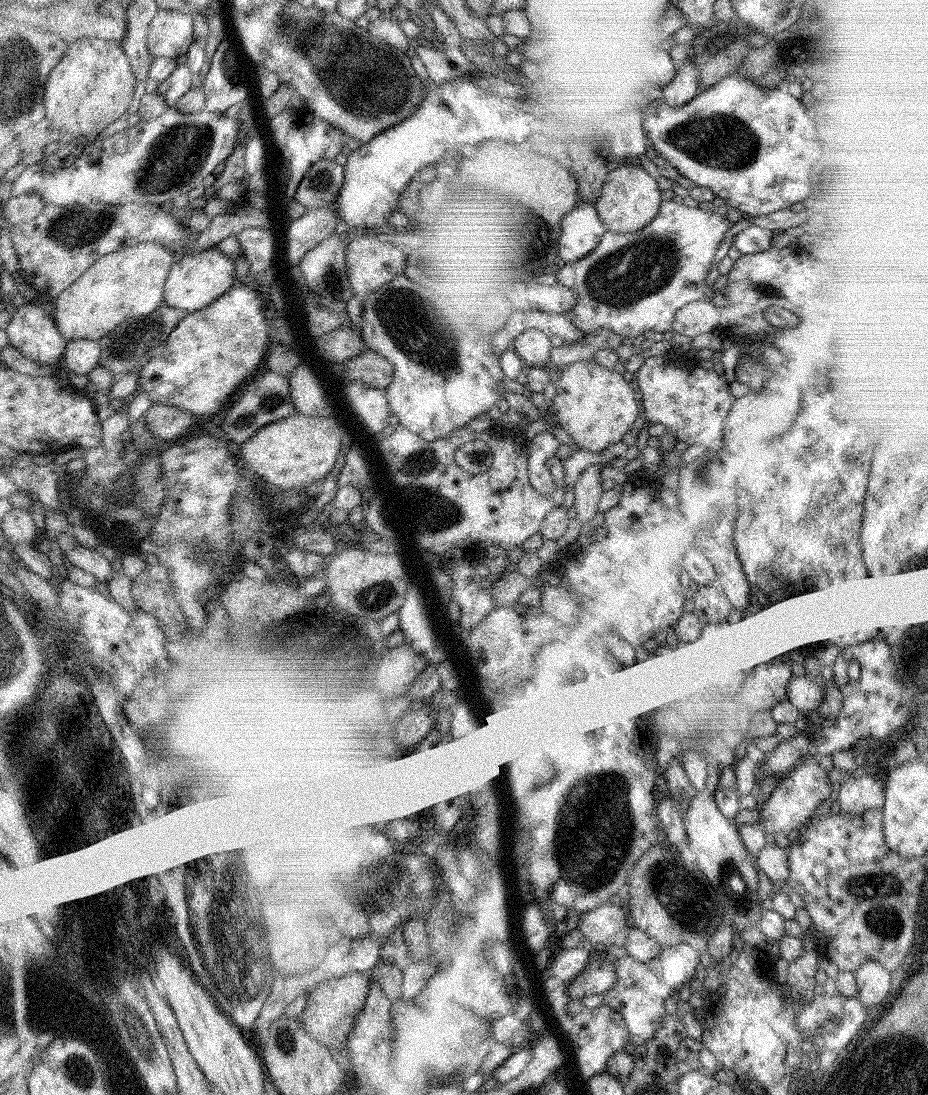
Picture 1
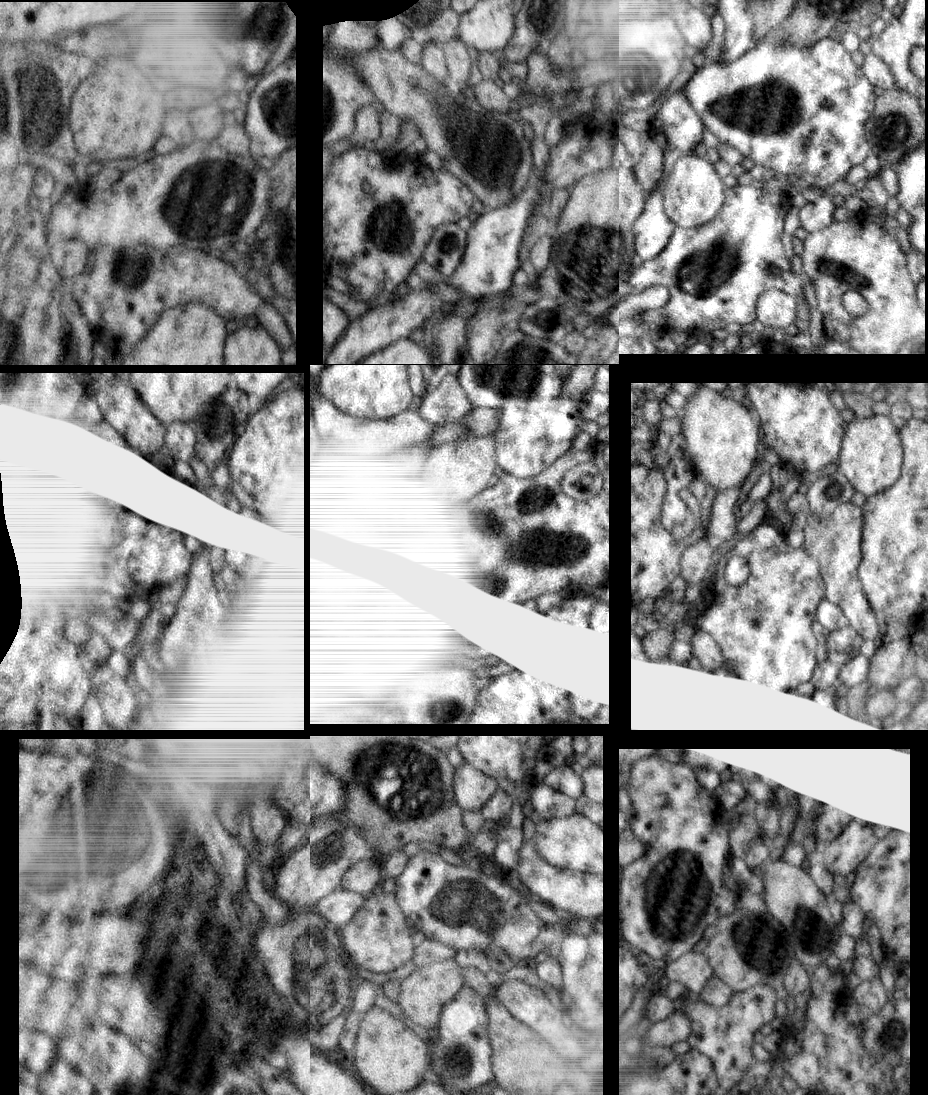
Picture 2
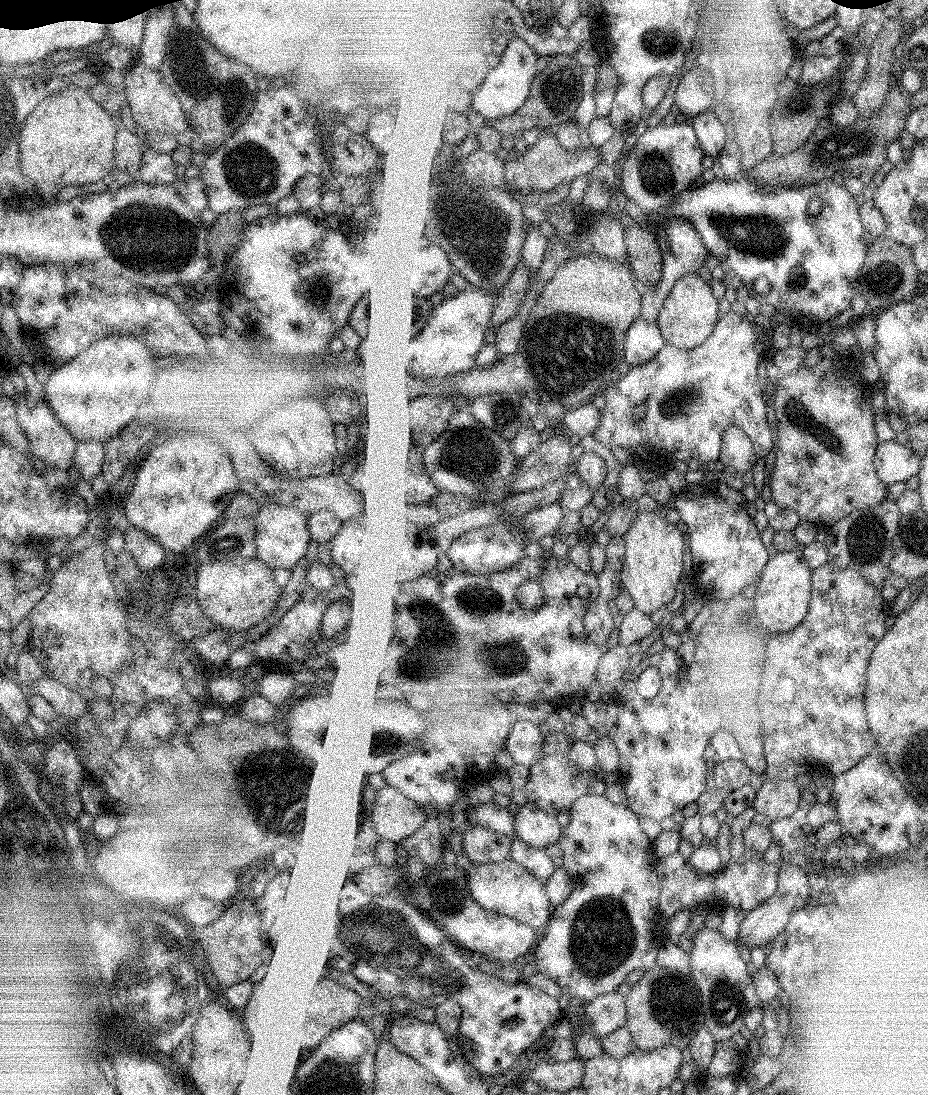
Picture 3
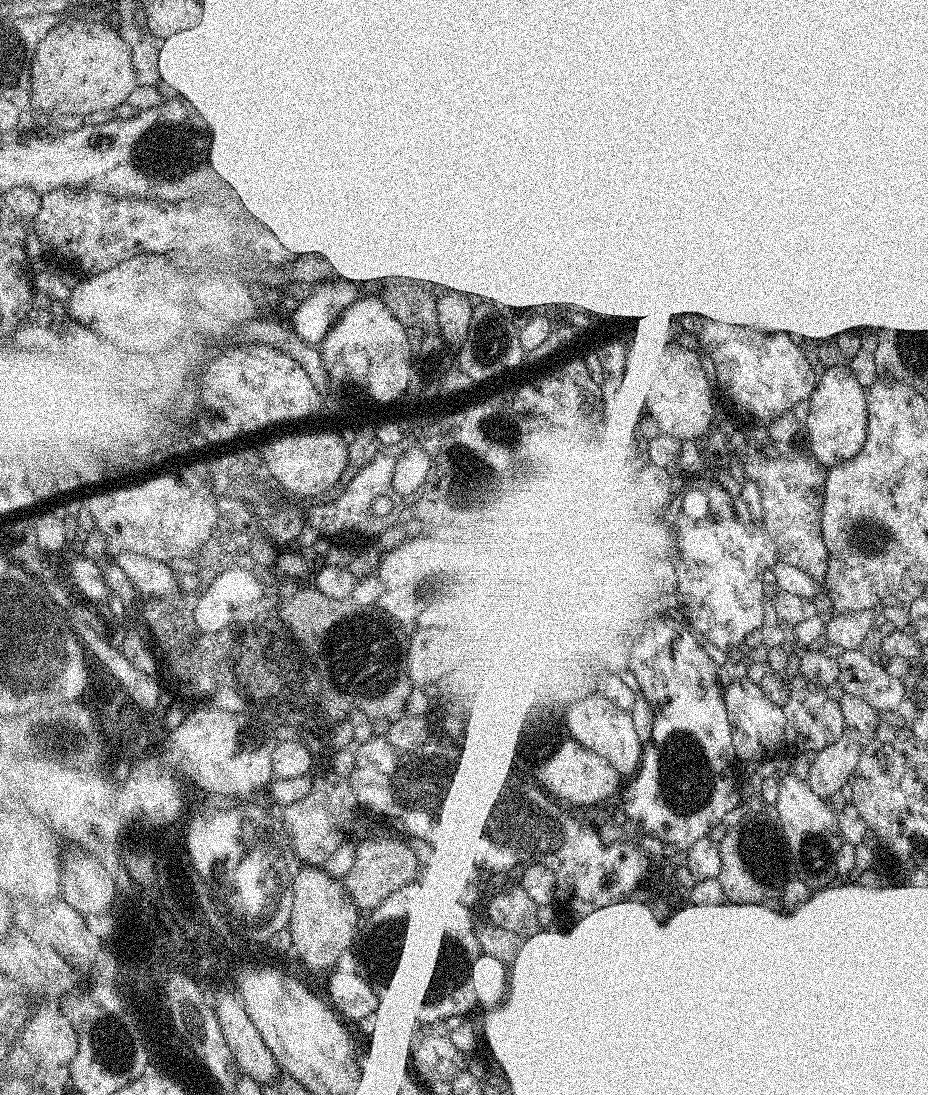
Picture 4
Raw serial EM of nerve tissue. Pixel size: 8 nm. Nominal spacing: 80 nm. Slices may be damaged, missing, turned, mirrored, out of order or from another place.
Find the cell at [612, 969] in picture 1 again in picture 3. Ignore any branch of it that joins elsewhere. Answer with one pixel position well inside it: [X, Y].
[557, 1077]

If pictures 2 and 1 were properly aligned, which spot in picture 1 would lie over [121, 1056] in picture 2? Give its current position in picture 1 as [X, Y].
[35, 950]

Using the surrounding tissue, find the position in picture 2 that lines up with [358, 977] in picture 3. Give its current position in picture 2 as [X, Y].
[462, 948]

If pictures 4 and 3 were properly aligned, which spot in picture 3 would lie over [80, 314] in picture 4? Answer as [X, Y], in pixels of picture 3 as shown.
[47, 408]

